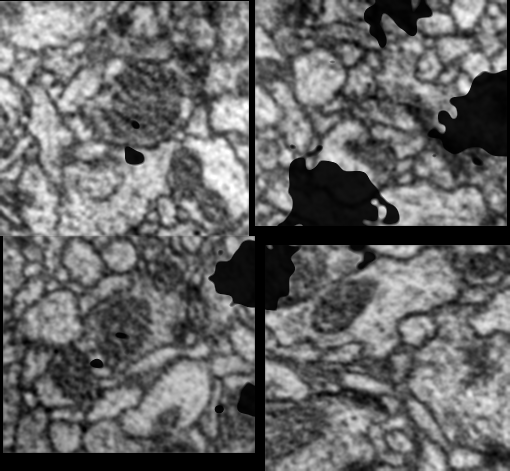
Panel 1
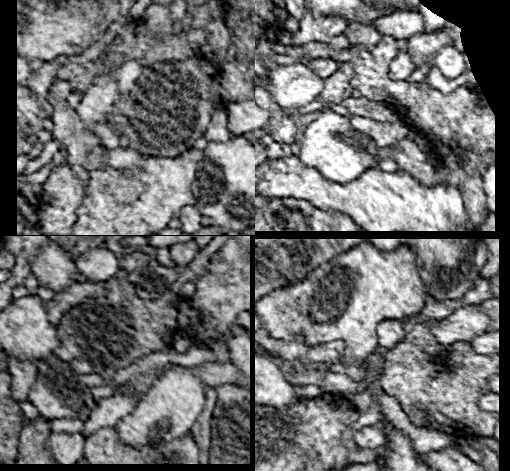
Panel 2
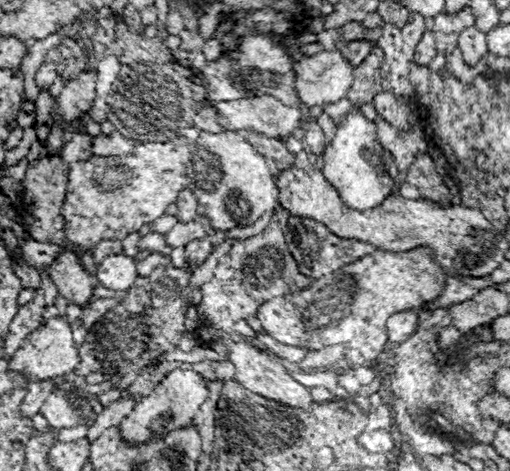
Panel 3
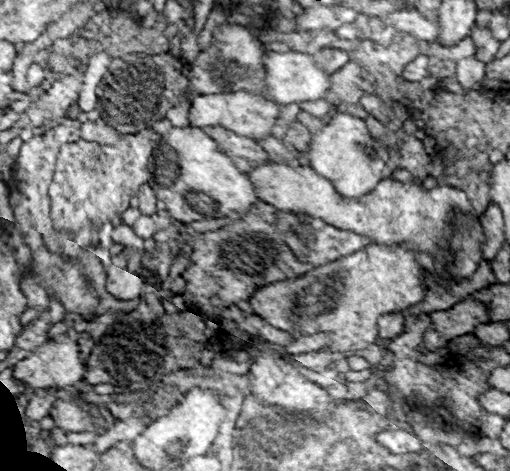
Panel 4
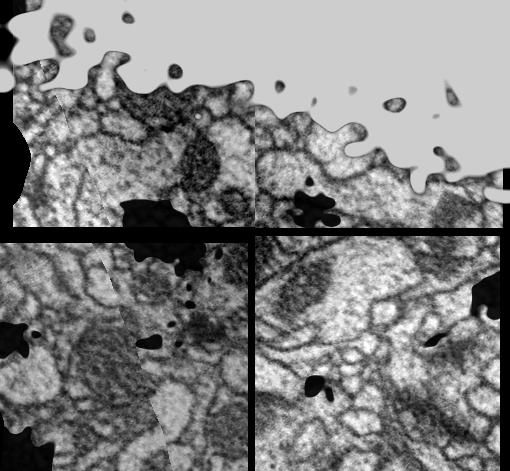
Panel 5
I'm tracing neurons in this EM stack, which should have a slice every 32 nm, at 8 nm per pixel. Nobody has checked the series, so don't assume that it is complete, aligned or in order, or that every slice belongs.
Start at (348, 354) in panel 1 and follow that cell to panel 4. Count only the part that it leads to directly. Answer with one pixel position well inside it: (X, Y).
(305, 344)

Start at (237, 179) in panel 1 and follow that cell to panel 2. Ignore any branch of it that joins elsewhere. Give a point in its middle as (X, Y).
(238, 187)

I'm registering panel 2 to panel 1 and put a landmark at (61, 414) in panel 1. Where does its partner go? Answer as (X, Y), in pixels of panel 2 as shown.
(61, 424)

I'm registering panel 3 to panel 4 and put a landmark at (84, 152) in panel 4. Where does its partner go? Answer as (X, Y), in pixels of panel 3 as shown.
(100, 169)

